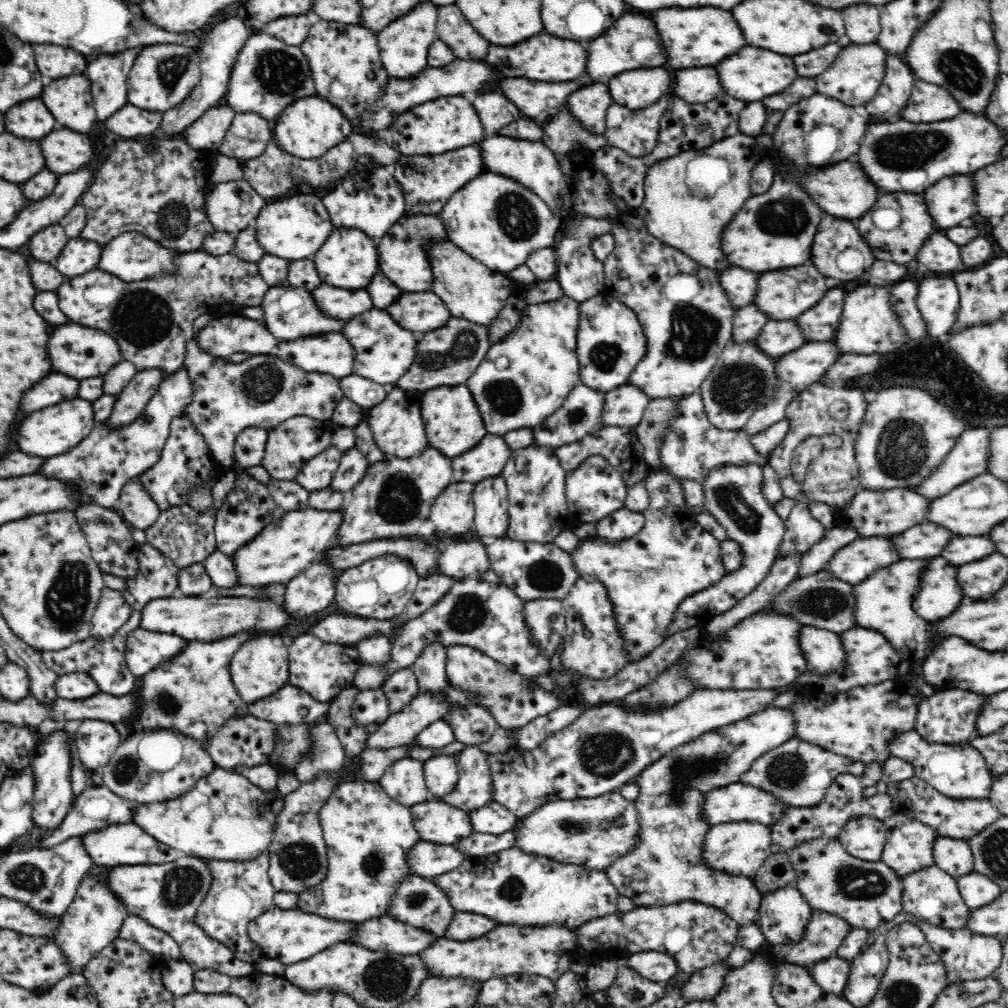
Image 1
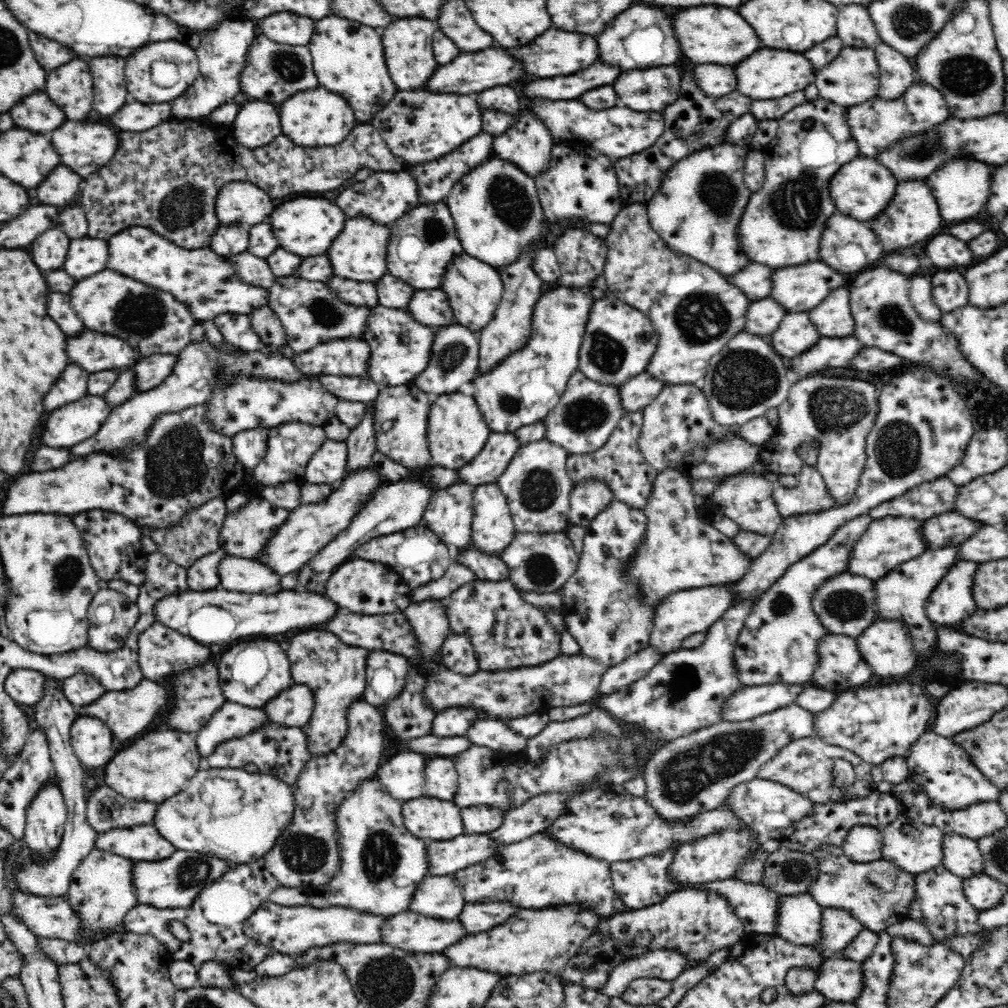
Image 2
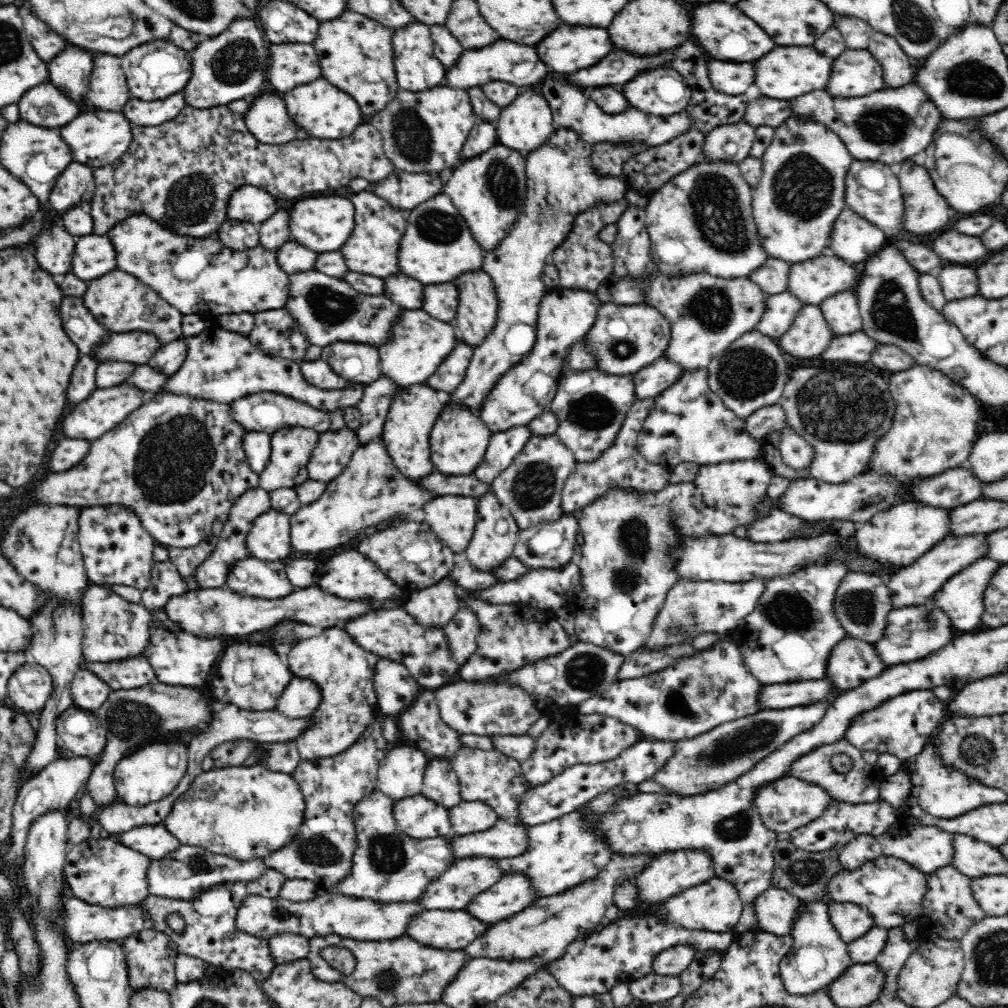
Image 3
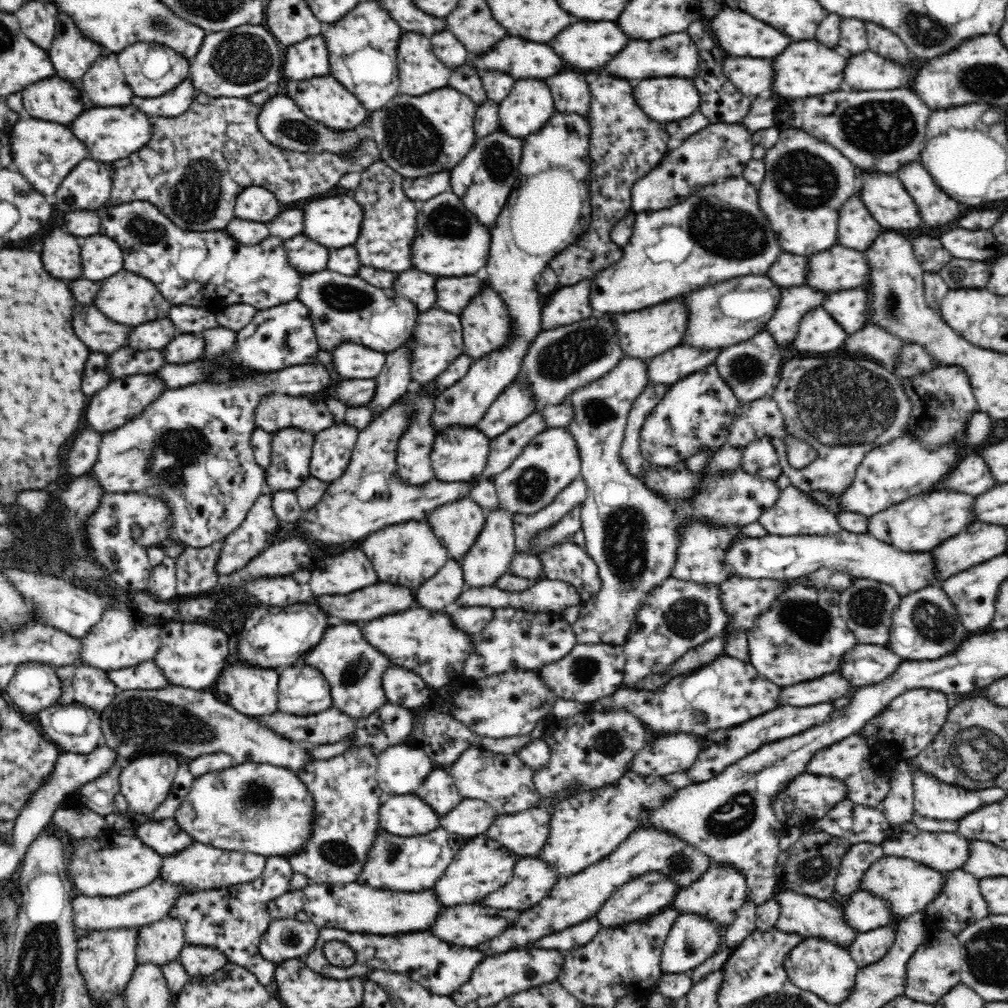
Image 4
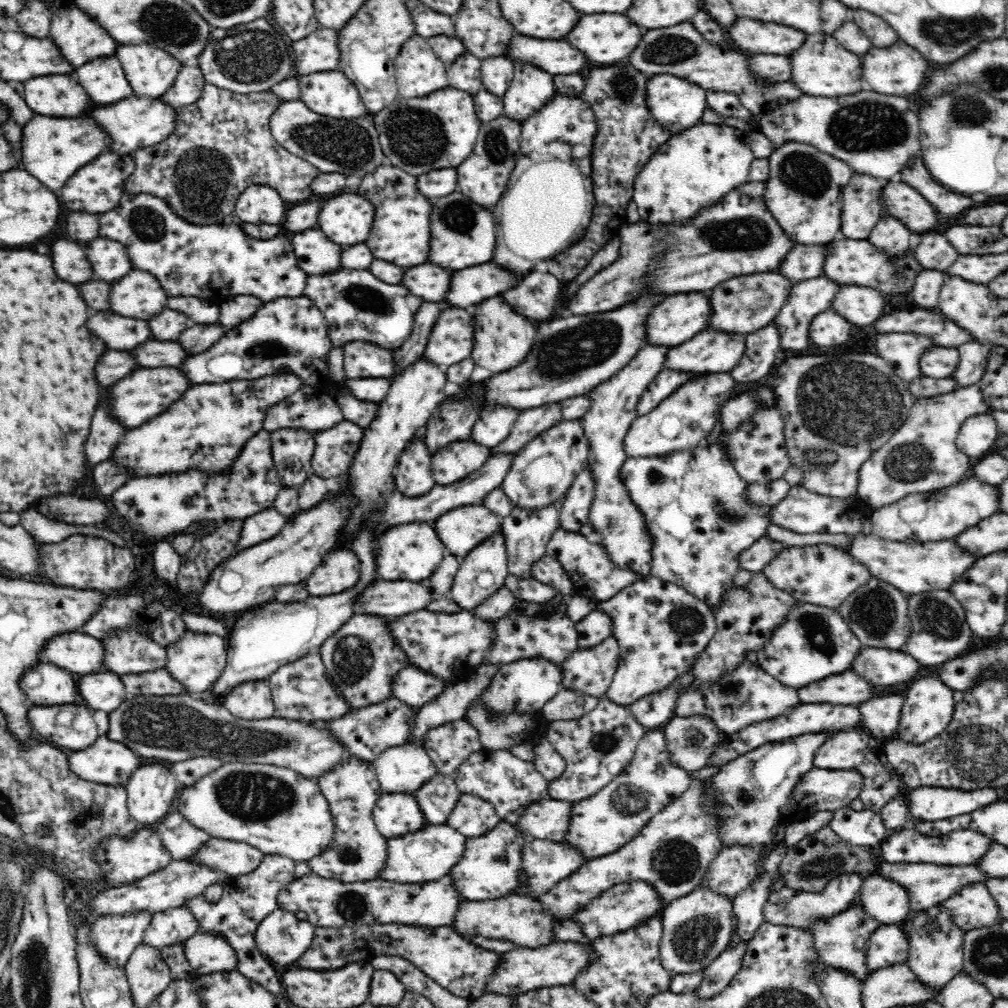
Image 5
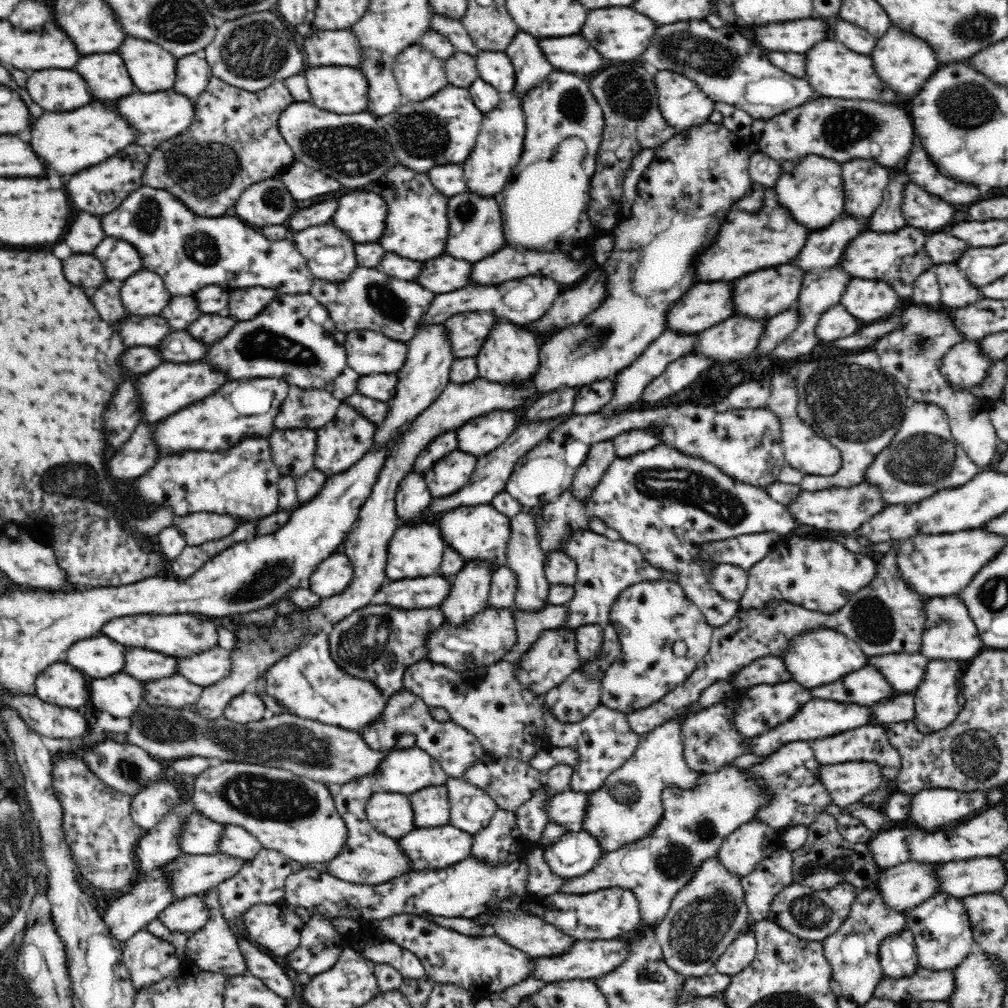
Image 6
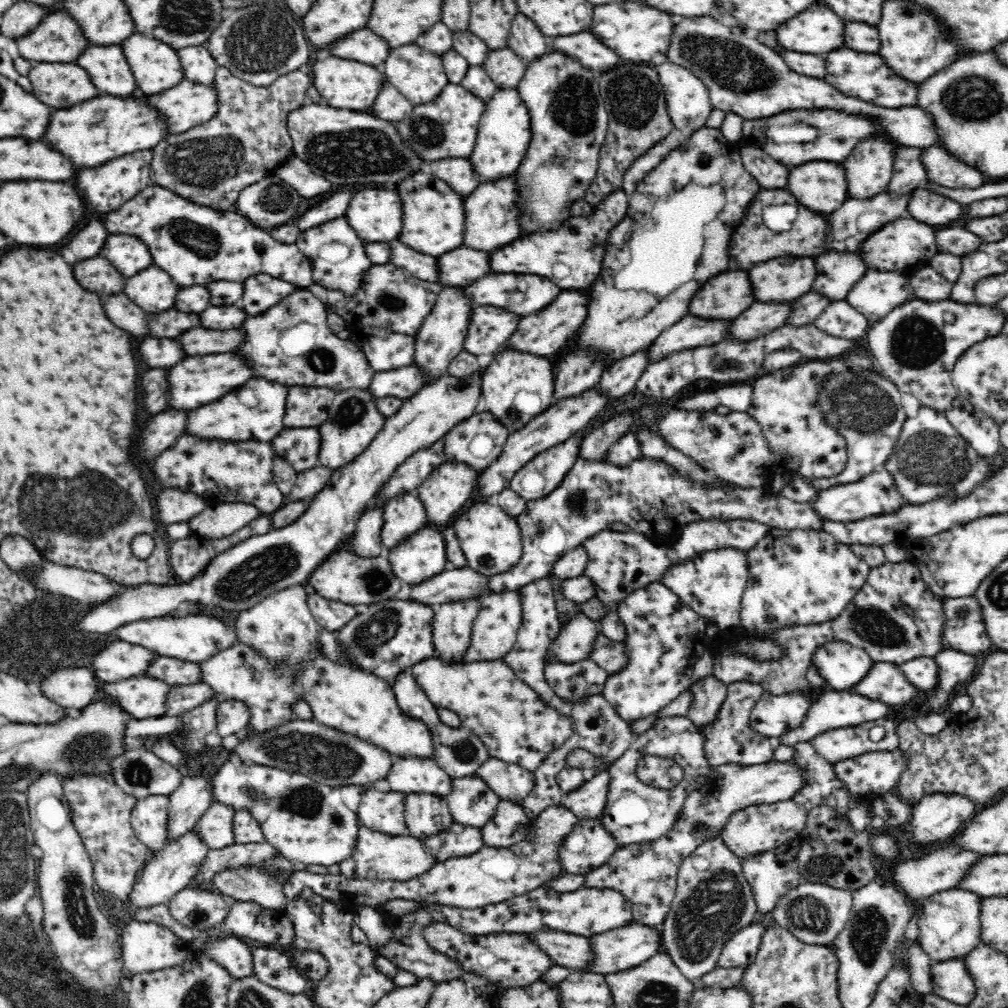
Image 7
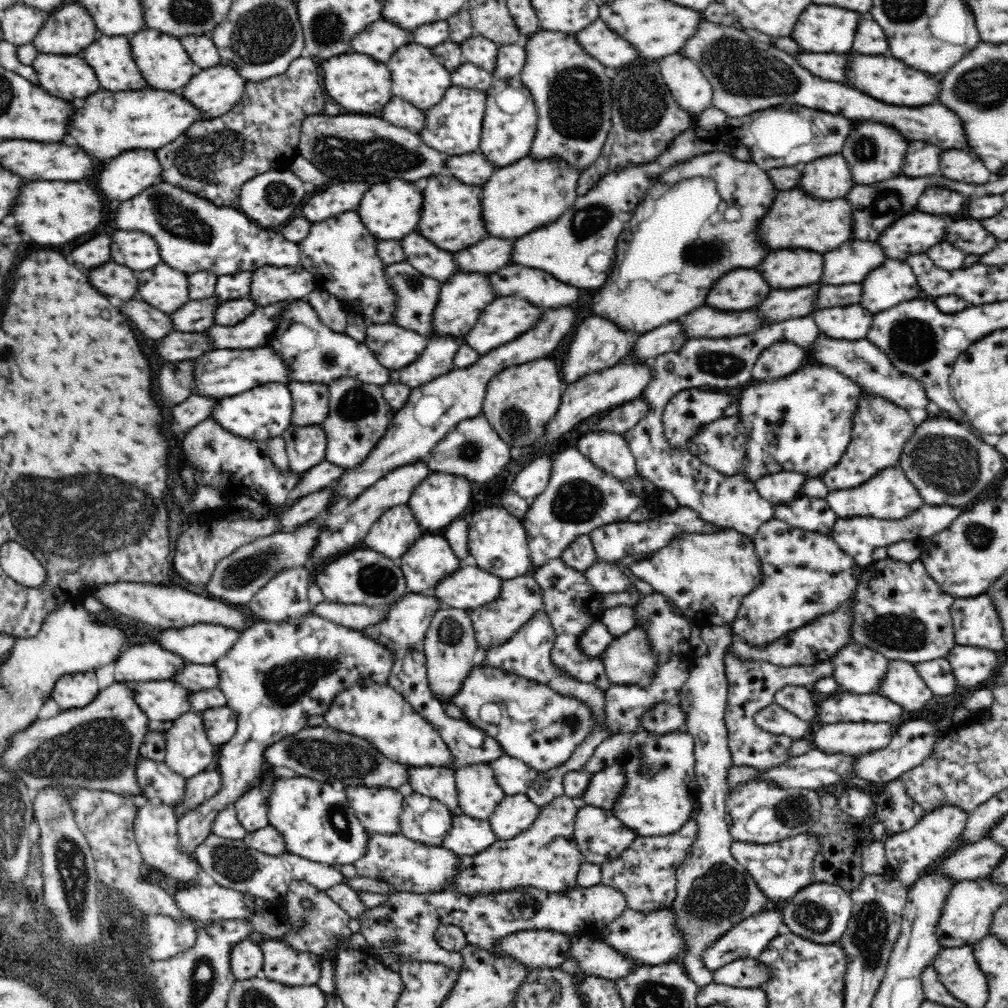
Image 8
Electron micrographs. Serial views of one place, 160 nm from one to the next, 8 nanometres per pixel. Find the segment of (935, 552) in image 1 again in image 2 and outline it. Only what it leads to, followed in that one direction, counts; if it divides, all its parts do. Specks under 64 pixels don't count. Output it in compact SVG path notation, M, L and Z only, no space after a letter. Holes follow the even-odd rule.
M948 511L923 522L921 536L926 541L926 549L958 547L980 528L968 517Z

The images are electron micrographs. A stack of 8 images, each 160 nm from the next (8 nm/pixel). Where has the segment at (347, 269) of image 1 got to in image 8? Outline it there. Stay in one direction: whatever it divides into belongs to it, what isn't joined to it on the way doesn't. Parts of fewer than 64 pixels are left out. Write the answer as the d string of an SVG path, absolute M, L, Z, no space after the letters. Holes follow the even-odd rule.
M432 176L424 186L424 206L418 222L418 234L432 240L438 248L458 252L480 242L486 236L484 222L480 218L480 196L482 187L466 186L451 176Z

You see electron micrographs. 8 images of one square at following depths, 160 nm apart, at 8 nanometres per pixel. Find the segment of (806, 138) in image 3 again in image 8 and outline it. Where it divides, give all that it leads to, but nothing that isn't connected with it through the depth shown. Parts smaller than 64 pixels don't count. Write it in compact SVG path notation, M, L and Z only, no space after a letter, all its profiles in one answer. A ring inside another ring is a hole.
M841 154L813 160L800 168L798 188L816 199L844 199L855 185L850 165Z

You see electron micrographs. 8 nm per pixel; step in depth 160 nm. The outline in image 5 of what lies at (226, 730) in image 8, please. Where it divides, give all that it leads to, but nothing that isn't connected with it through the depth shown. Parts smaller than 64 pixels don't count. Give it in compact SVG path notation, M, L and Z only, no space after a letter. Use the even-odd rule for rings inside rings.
M266 679L236 684L222 705L234 716L244 720L262 720L274 716L275 704Z

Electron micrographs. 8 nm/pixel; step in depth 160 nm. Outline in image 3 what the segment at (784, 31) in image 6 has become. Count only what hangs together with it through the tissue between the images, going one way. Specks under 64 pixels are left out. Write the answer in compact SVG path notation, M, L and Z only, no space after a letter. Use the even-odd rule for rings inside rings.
M704 4L694 10L692 14L692 38L704 48L704 52L716 60L726 62L750 62L758 60L760 56L766 56L776 44L770 40L770 36L754 24L748 16L744 16L736 6L732 4Z

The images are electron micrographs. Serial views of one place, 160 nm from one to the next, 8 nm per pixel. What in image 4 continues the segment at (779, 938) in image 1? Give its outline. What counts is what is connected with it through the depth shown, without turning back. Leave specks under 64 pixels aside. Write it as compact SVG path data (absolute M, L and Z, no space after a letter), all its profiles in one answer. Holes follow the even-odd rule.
M819 936L804 937L798 946L794 946L788 952L786 962L784 962L788 979L794 986L816 994L832 1005L840 1004L849 996L859 967L847 948L842 948L837 942L830 942Z

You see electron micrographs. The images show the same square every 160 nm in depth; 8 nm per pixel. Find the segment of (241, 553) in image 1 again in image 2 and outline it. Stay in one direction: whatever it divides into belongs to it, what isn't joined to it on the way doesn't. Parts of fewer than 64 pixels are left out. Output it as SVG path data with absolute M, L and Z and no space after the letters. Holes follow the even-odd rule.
M360 469L345 475L340 488L334 489L323 501L315 505L304 503L290 511L284 524L272 530L270 538L266 538L260 556L254 556L254 559L270 567L280 577L299 571L324 546L332 542L336 535L348 528L352 518L365 506L366 500L372 496L372 490L378 488L380 482L380 477L372 475L370 469Z

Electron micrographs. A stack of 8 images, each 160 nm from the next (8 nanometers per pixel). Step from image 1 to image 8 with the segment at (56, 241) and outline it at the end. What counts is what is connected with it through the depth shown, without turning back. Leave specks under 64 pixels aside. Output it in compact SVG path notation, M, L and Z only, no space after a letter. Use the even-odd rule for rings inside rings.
M102 264L98 268L92 268L88 272L90 284L106 296L114 296L120 300L132 300L136 296L136 288L138 288L138 280L134 276L134 272L130 272L128 268L120 266L120 264Z

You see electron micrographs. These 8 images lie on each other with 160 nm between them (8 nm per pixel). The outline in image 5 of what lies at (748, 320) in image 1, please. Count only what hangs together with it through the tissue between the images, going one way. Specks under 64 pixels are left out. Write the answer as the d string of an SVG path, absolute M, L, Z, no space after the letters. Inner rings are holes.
M820 275L815 279L793 283L786 302L782 304L778 316L776 316L771 323L778 327L778 335L780 335L780 344L782 348L800 351L810 346L811 342L810 339L808 339L808 330L810 330L812 318L814 318L816 314L830 309L832 300L834 300L834 296L836 296L836 292L838 292L838 288L840 288L840 285L828 279L826 275Z

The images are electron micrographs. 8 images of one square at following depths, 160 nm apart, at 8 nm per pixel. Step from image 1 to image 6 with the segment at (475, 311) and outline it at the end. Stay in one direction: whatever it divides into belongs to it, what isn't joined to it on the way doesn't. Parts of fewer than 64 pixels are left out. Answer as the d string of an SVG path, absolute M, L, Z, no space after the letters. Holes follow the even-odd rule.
M499 319L484 338L480 352L476 354L479 376L485 380L502 384L524 383L536 375L540 338L531 330L511 320Z

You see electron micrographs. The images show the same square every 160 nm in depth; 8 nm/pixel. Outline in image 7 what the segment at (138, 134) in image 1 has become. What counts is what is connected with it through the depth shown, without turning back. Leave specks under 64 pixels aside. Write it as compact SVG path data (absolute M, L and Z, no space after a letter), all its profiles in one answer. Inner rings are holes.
M203 45L186 47L177 51L184 79L203 85L212 85L218 66L208 49Z

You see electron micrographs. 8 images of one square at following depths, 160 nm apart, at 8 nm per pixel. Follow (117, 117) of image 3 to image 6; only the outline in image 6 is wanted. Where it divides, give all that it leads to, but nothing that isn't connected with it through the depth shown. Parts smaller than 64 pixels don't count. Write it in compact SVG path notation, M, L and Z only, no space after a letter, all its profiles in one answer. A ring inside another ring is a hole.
M174 89L150 94L140 94L137 90L135 92L136 94L130 94L118 100L116 108L118 108L118 114L126 118L126 122L134 128L138 146L159 147L165 140L184 132L194 118L194 100L176 93Z

